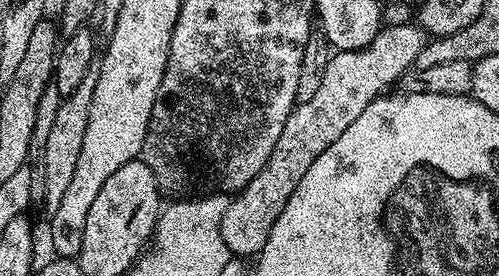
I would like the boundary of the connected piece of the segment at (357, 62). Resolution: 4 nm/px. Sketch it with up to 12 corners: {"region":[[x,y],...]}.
{"region":[[381,28],[329,56],[222,239],[252,259],[310,163],[415,66],[424,30]]}

